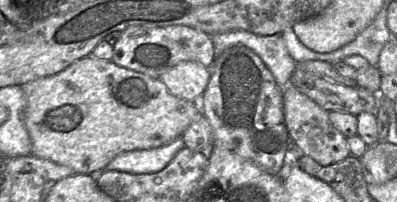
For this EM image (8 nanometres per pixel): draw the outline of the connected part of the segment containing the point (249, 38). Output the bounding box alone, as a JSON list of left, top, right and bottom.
[211,30,297,91]

